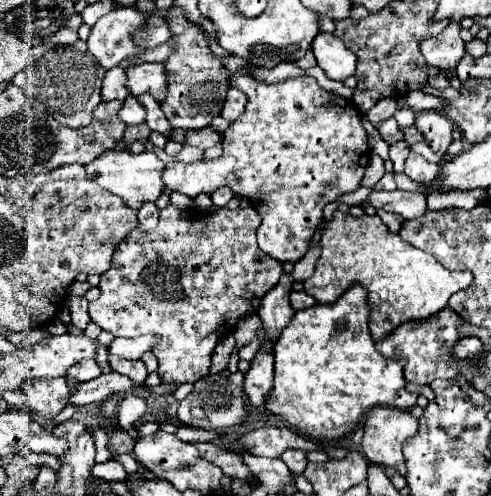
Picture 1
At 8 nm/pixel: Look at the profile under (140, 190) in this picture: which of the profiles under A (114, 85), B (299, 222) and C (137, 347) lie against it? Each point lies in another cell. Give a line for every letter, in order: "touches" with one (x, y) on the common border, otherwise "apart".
A: apart
B: touches (161, 175)
C: apart

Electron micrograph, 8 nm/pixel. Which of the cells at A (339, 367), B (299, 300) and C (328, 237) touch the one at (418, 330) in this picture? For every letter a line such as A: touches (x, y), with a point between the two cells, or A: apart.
A: touches (392, 358)
B: apart
C: touches (411, 320)

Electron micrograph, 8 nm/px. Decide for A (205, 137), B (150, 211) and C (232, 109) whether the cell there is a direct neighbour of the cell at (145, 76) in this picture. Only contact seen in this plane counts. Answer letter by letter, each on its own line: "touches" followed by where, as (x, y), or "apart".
A: apart
B: apart
C: apart

